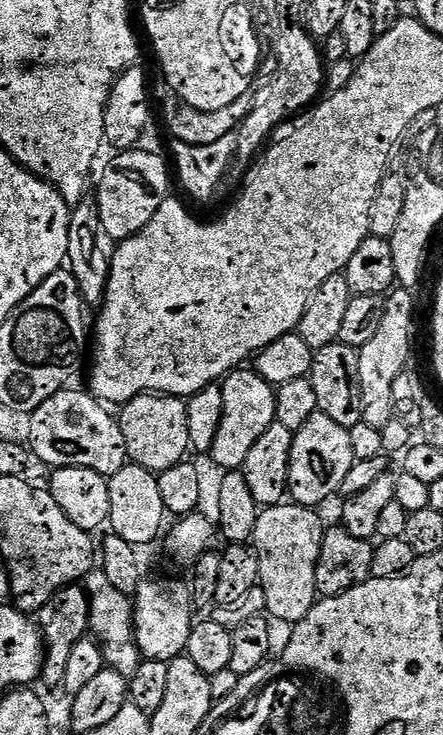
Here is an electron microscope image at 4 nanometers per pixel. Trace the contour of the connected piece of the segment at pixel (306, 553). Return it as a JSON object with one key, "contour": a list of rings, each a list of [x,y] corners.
{"contour":[[[285,502],[263,509],[256,524],[254,549],[260,560],[259,585],[265,590],[267,615],[285,619],[293,626],[305,620],[318,603],[316,567],[326,524],[316,512],[319,511],[302,504]]]}

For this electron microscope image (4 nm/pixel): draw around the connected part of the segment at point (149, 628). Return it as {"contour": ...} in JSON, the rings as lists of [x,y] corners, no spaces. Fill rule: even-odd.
{"contour":[[[143,579],[133,601],[136,645],[147,661],[167,662],[187,651],[194,627],[193,595],[191,589],[180,582]]]}

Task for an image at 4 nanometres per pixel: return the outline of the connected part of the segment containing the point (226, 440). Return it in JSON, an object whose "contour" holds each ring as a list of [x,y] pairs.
{"contour":[[[239,368],[229,373],[223,381],[223,420],[220,423],[215,442],[212,444],[210,458],[223,471],[237,471],[241,469],[250,450],[258,442],[267,429],[275,423],[277,412],[276,392],[273,385],[258,375],[257,371]]]}

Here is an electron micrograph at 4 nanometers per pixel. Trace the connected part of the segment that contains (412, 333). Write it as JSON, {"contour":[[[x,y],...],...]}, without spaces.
{"contour":[[[396,290],[387,297],[386,307],[384,309],[384,317],[382,318],[382,326],[378,326],[378,334],[374,334],[374,338],[370,338],[370,342],[366,342],[366,346],[359,349],[360,354],[360,373],[362,374],[362,394],[364,395],[364,422],[376,429],[382,429],[386,427],[388,423],[394,419],[394,409],[395,409],[395,398],[394,390],[396,388],[396,383],[398,382],[398,376],[401,375],[409,367],[408,359],[412,356],[412,343],[416,340],[416,320],[411,316],[408,311],[412,308],[412,296],[413,293],[408,290]]]}

